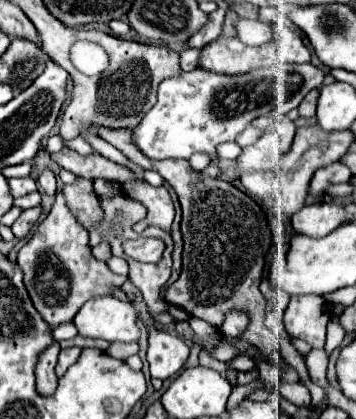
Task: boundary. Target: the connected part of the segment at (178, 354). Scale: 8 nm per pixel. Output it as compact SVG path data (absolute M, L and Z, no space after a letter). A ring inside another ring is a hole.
M151 330L149 332L149 350L147 350L147 362L151 368L153 378L171 378L175 372L179 372L189 356L189 346L169 332Z

